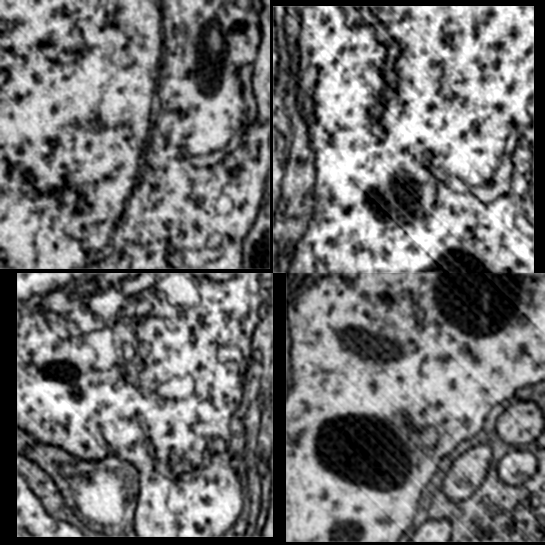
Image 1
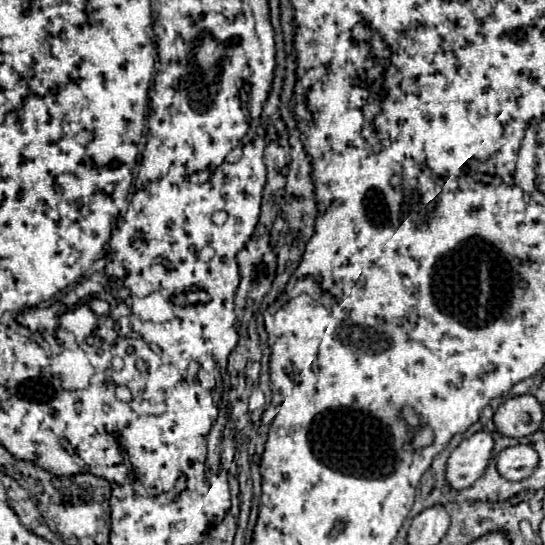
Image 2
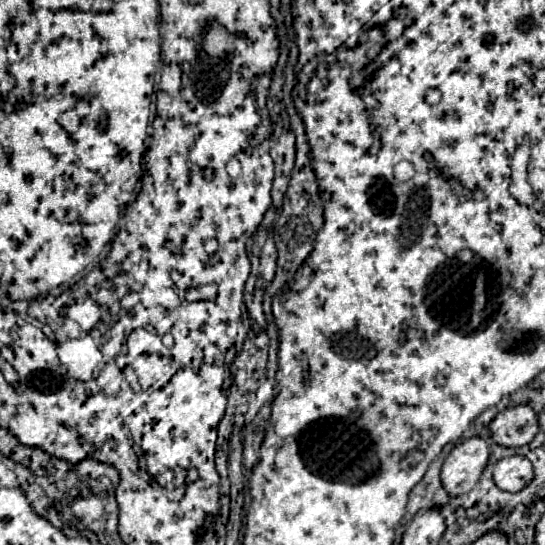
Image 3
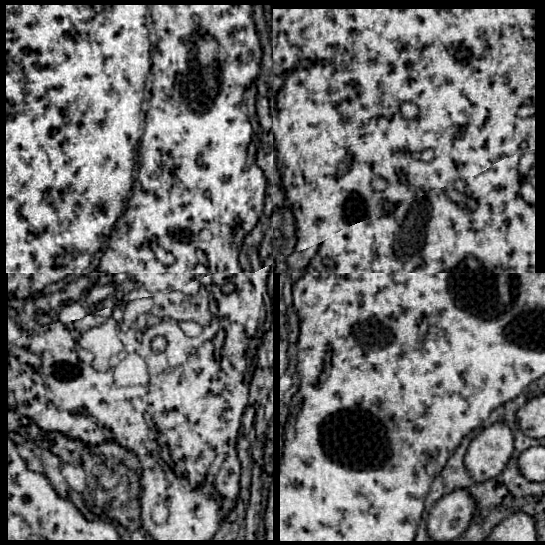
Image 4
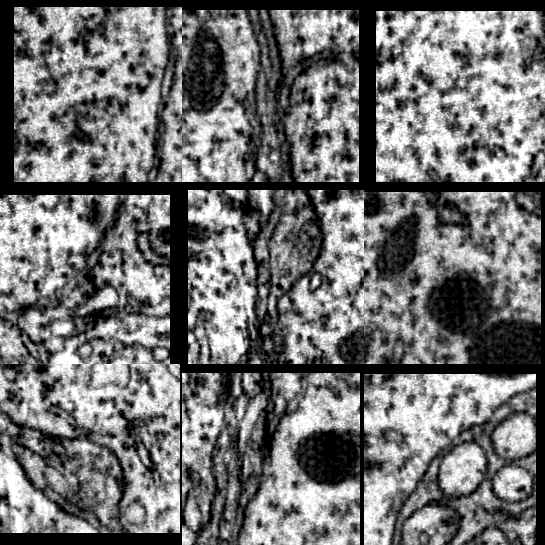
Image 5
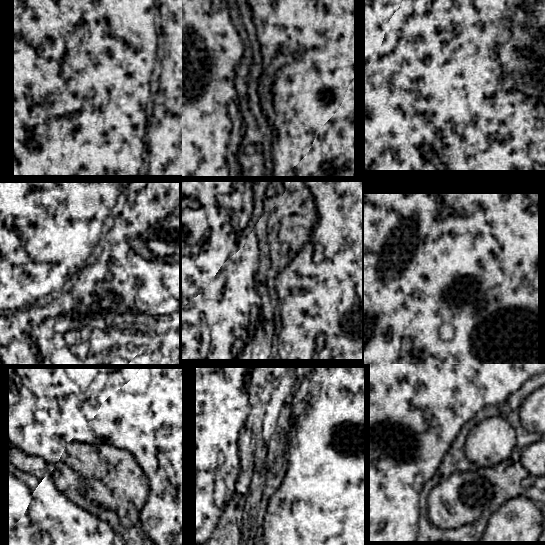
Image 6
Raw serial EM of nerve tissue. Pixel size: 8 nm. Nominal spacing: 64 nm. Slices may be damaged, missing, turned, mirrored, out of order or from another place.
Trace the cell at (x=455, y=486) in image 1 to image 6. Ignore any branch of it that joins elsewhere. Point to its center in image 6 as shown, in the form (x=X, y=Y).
(x=494, y=439)

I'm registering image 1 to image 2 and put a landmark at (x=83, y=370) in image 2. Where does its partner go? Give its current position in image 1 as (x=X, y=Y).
(x=109, y=352)

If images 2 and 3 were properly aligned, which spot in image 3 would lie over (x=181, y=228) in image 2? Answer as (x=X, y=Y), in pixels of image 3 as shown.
(x=190, y=218)

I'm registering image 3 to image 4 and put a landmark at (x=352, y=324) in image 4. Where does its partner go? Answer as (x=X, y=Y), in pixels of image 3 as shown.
(x=331, y=334)

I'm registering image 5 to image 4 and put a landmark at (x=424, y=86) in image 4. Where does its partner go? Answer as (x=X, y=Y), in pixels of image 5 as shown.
(x=460, y=83)

